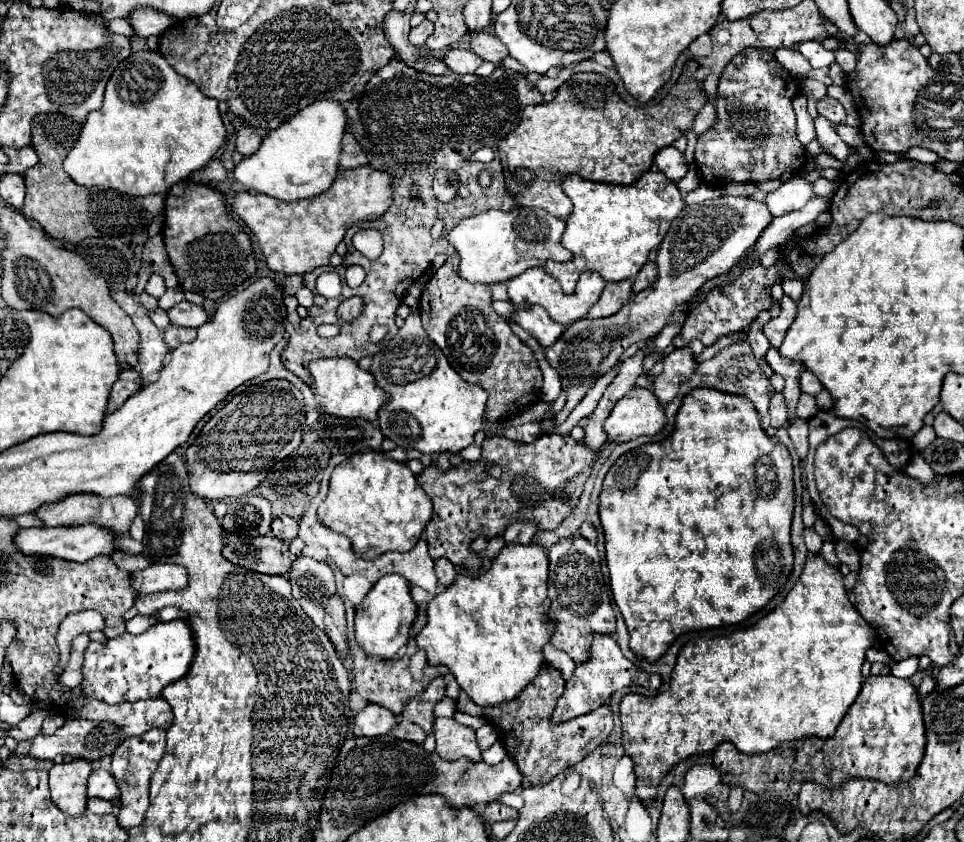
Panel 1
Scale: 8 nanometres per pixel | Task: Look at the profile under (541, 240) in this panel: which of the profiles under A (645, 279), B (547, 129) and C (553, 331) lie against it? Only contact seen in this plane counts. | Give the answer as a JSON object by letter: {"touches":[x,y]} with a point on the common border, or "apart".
{"A":"apart","B":{"touches":[543,210]},"C":"apart"}

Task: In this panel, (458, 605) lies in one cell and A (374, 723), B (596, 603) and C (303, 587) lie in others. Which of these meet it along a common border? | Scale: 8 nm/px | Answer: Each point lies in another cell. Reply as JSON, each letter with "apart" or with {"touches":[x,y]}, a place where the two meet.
{"A":"apart","B":{"touches":[549,597]},"C":"apart"}

